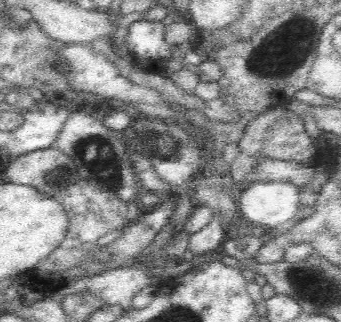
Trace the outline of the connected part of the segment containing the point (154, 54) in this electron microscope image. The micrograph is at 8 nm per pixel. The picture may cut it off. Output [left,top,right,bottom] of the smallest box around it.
[124,20,175,74]

